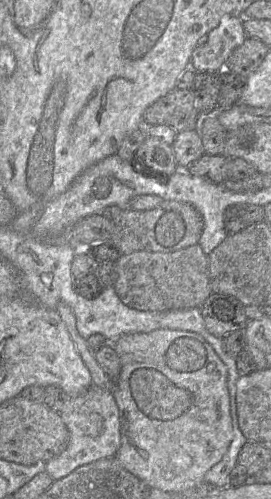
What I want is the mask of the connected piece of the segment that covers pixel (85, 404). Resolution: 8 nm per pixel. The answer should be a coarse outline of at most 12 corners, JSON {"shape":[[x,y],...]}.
{"shape":[[92,385],[59,413],[66,449],[46,462],[54,481],[114,457],[120,415],[110,390]]}

